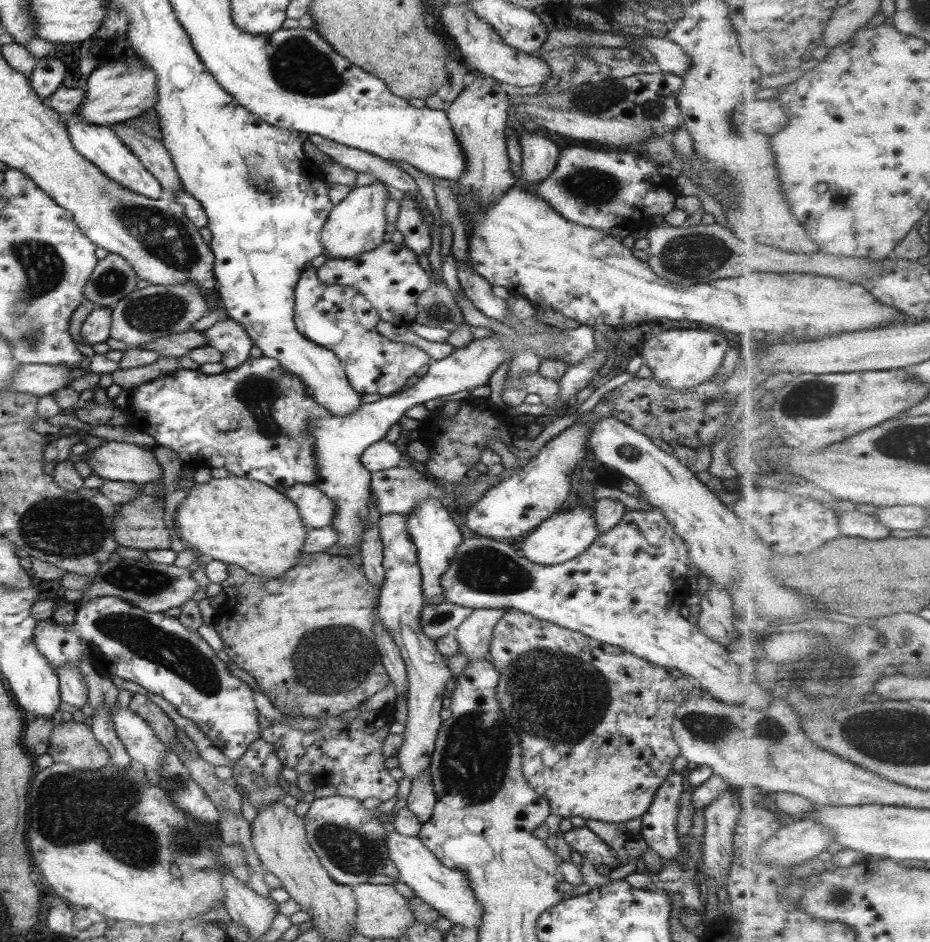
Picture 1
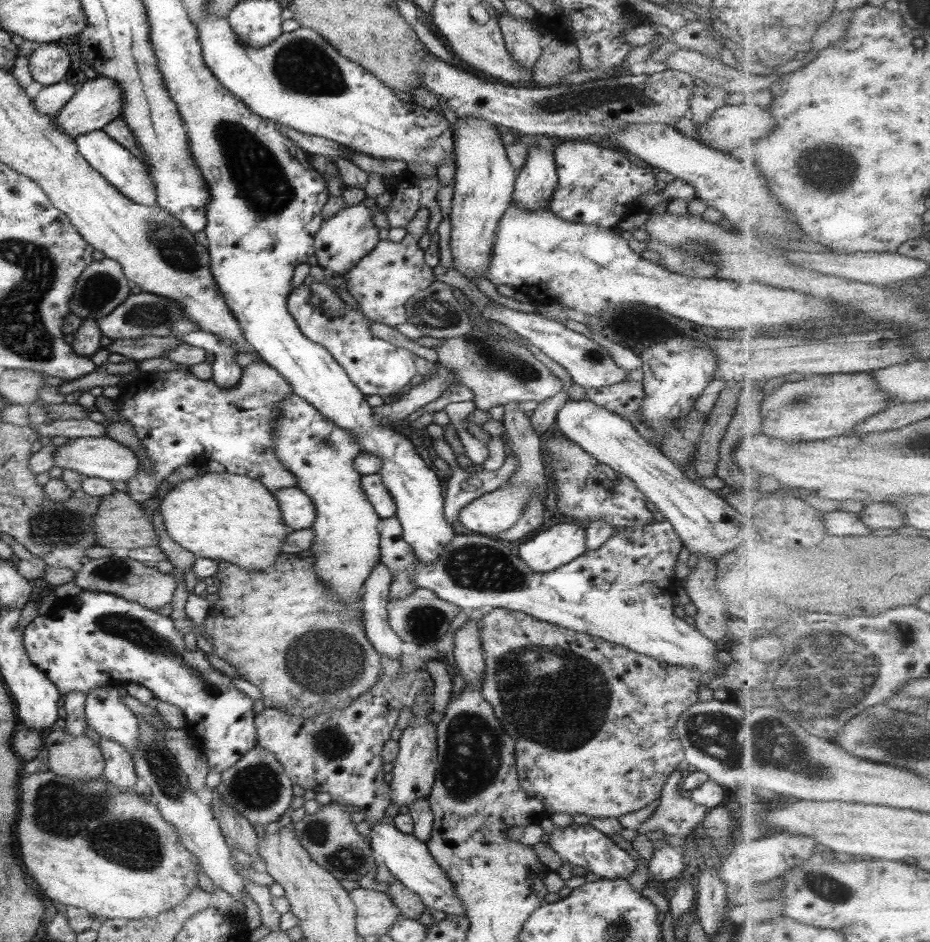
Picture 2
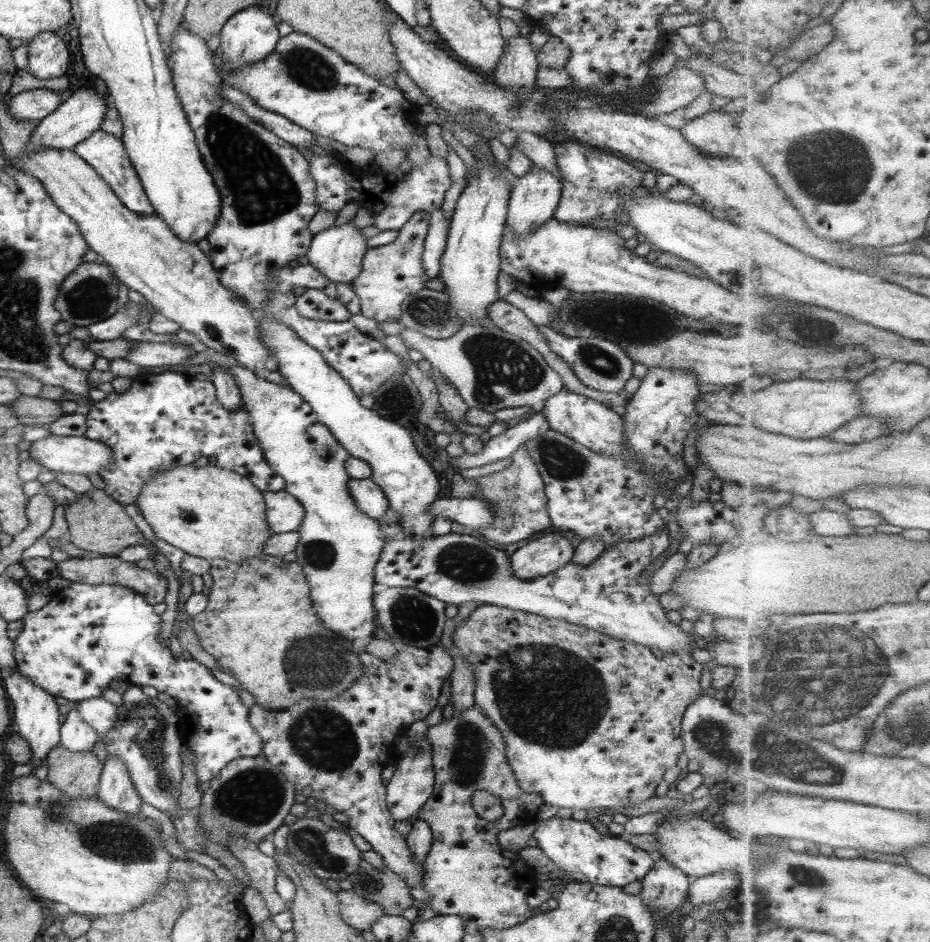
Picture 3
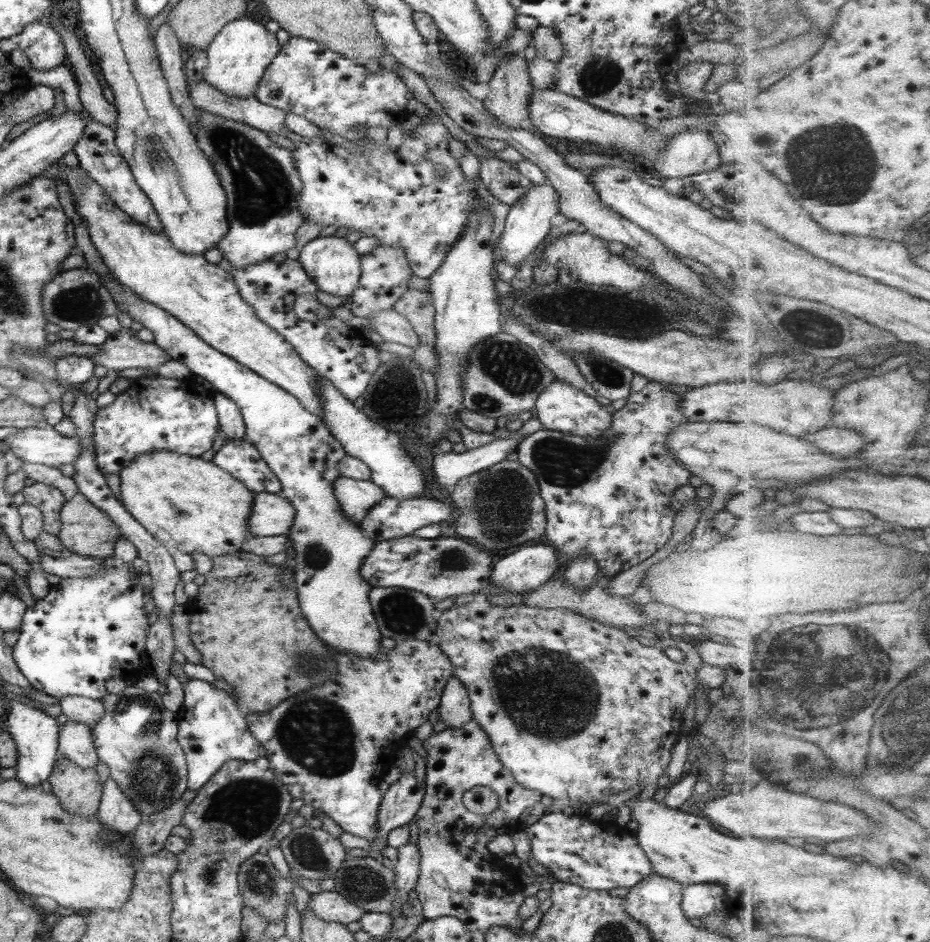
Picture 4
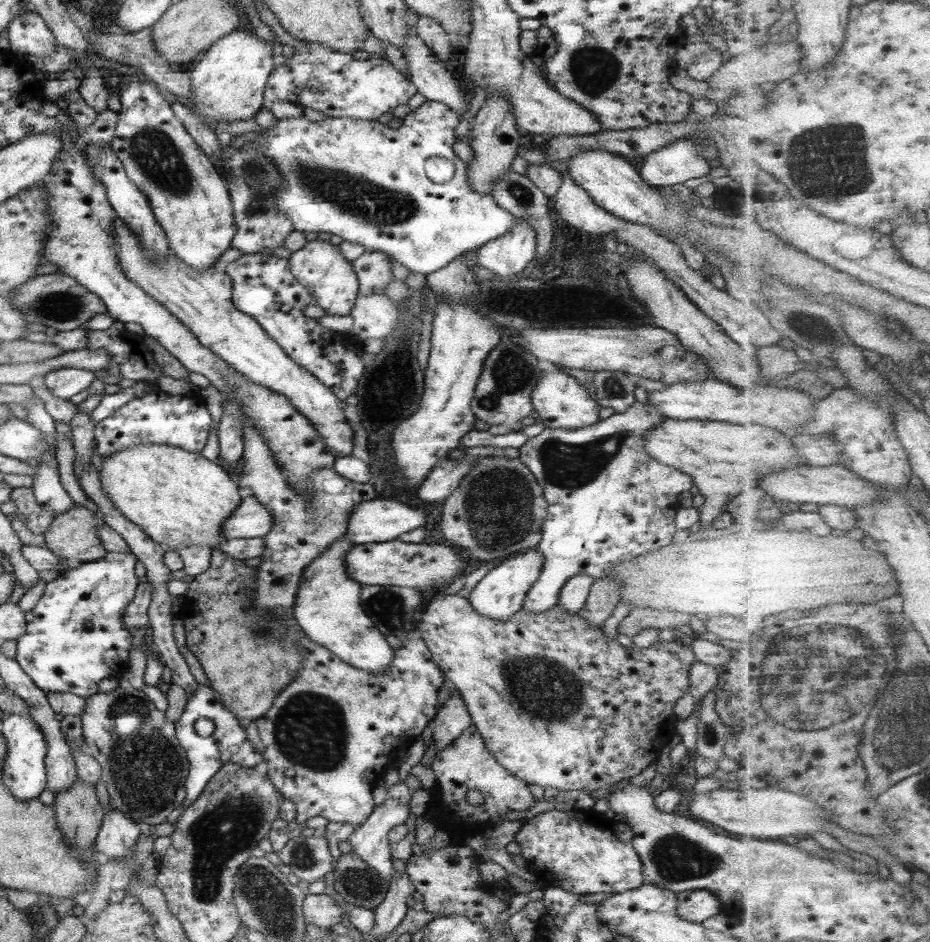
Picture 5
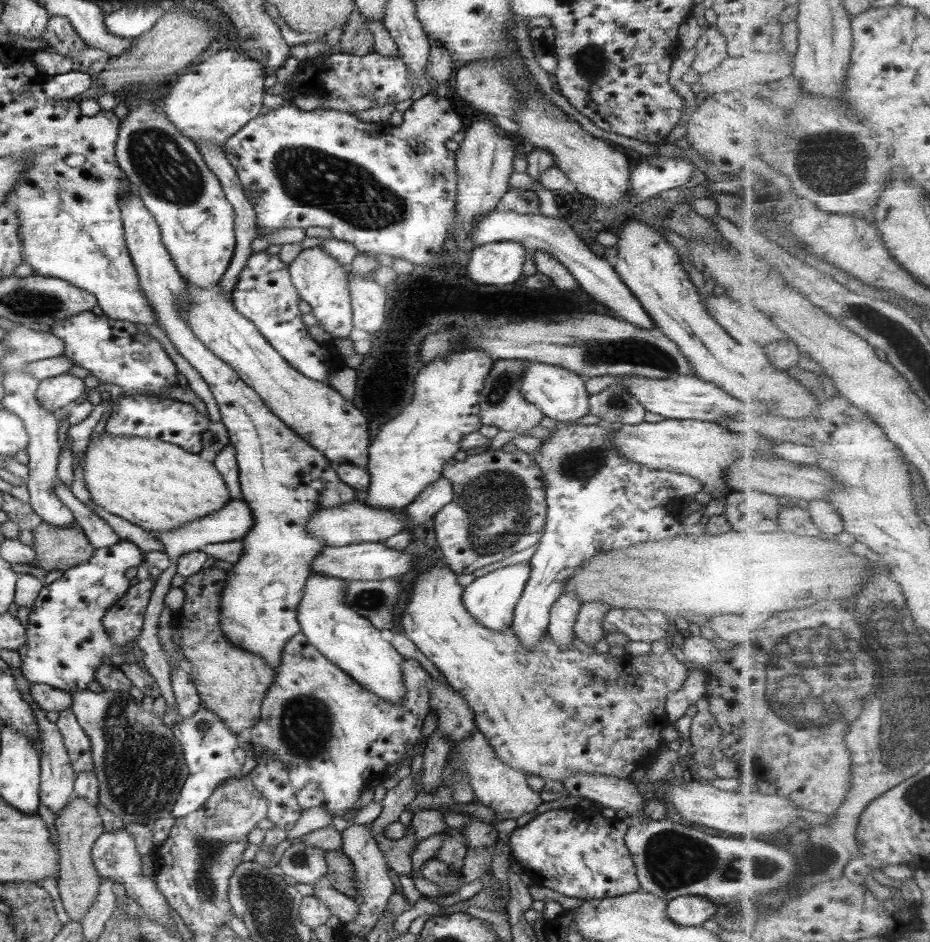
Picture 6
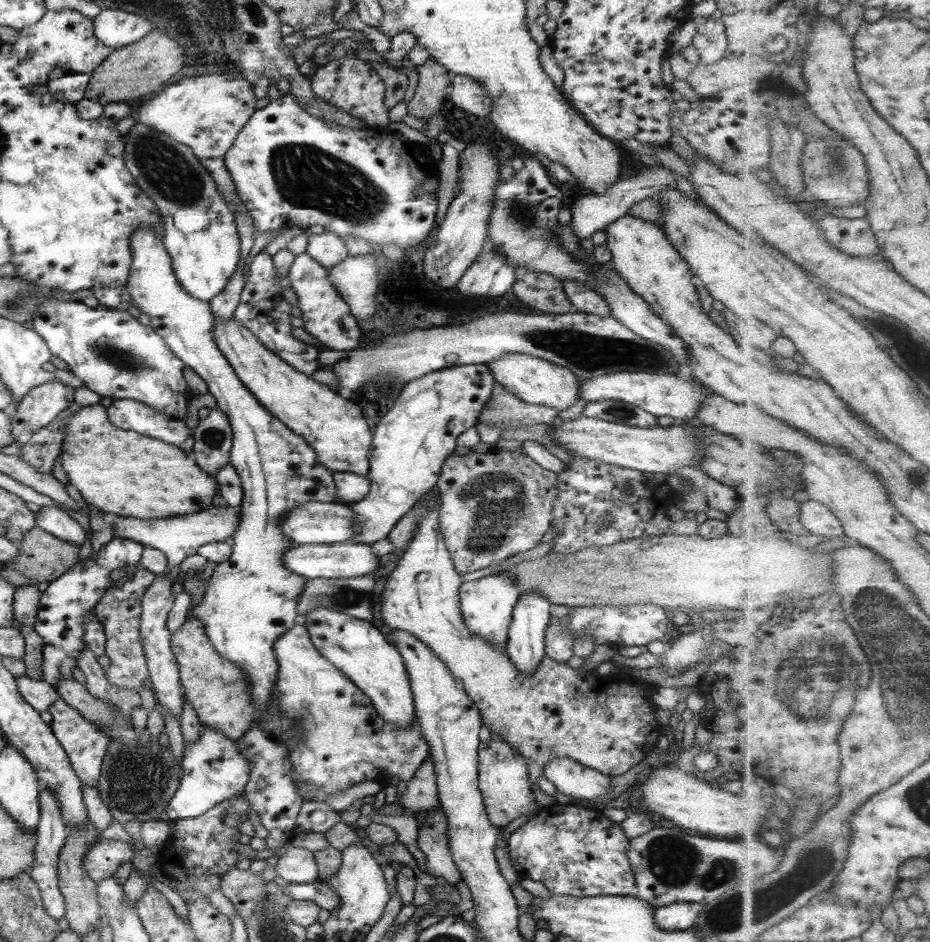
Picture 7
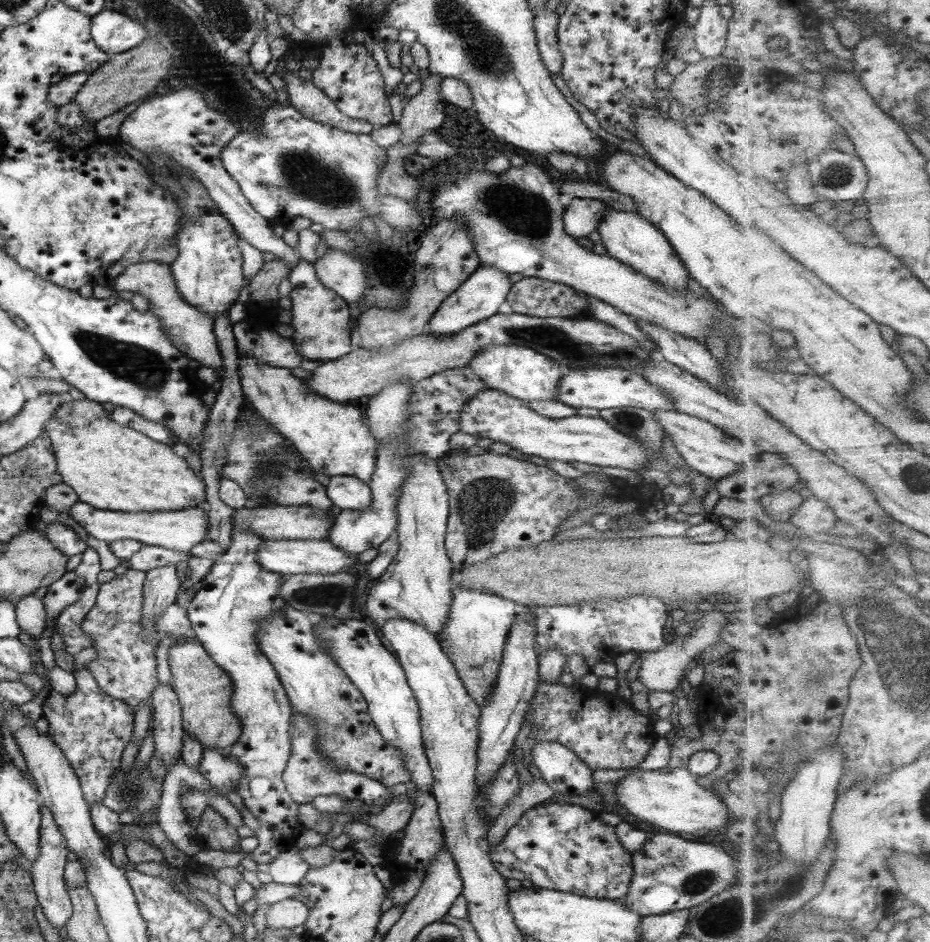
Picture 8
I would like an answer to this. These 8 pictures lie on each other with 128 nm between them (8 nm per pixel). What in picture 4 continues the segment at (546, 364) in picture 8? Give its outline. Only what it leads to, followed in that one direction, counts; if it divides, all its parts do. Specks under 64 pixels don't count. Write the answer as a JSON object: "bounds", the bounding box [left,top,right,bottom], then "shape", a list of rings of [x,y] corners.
{"bounds":[536,379,612,437],"shape":[[[555,379],[539,392],[536,399],[536,416],[538,416],[542,428],[552,429],[563,433],[586,437],[598,437],[598,435],[608,431],[612,425],[612,415],[605,405],[599,403],[588,393],[578,390],[578,388],[558,379]]]}

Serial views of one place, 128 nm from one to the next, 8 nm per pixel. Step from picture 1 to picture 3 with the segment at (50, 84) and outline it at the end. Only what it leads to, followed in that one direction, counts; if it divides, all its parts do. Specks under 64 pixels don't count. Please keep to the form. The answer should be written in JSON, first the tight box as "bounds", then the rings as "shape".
{"bounds":[28,31,70,80],"shape":[[[54,31],[39,32],[28,42],[28,73],[41,80],[64,76],[70,59],[70,50]]]}

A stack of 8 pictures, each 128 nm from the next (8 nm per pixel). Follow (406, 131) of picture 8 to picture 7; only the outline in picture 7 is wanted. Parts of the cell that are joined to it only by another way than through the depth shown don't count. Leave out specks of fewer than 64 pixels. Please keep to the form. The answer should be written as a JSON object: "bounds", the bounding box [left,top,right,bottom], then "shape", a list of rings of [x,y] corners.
{"bounds":[407,58,450,118],"shape":[[[432,58],[414,68],[420,79],[414,97],[407,104],[407,114],[413,118],[430,118],[441,112],[441,105],[448,97],[450,74]]]}

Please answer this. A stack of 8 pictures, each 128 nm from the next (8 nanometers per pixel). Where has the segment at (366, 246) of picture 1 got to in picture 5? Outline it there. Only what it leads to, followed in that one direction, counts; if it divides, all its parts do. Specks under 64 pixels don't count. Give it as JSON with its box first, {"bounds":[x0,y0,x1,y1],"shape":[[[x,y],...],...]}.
{"bounds":[288,240,359,316],"shape":[[[312,240],[304,248],[293,252],[288,258],[292,274],[311,295],[312,305],[326,310],[328,316],[348,316],[359,296],[359,282],[350,260],[328,241]]]}

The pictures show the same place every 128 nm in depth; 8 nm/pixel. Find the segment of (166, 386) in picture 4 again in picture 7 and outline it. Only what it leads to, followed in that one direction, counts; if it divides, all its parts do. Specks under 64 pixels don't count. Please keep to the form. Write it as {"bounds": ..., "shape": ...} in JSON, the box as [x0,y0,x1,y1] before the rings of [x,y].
{"bounds":[107,400,193,452],"shape":[[[113,400],[107,408],[108,421],[115,427],[151,436],[173,444],[183,451],[192,452],[193,432],[185,420],[170,418],[136,400]]]}

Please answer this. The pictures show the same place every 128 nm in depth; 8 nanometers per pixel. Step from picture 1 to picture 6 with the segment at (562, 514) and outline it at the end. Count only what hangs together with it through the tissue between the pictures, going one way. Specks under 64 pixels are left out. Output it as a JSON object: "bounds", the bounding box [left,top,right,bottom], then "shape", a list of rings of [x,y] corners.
{"bounds":[462,563,530,631],"shape":[[[521,563],[473,578],[471,583],[463,588],[462,602],[466,610],[476,618],[478,623],[490,631],[510,629],[513,622],[514,607],[522,596],[522,591],[530,578],[530,572],[529,563]]]}

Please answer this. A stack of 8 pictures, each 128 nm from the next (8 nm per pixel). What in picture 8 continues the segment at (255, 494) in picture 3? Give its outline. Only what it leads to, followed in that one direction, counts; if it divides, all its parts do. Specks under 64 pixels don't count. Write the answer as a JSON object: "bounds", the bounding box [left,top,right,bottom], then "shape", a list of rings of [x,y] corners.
{"bounds":[43,399,205,512],"shape":[[[66,399],[58,411],[52,413],[52,417],[48,419],[48,423],[44,425],[43,432],[46,432],[46,436],[50,439],[52,444],[52,450],[56,458],[56,464],[58,468],[58,474],[61,476],[61,480],[64,484],[72,487],[78,495],[78,501],[83,501],[85,504],[92,506],[93,508],[108,510],[108,511],[122,511],[122,512],[152,512],[152,511],[178,511],[186,508],[196,508],[198,505],[205,504],[205,483],[200,477],[196,476],[193,470],[190,468],[184,456],[180,456],[175,452],[175,449],[168,444],[162,442],[156,442],[148,438],[144,433],[138,432],[136,429],[128,428],[118,424],[111,417],[111,413],[102,407],[102,403],[94,402],[90,399]]]}

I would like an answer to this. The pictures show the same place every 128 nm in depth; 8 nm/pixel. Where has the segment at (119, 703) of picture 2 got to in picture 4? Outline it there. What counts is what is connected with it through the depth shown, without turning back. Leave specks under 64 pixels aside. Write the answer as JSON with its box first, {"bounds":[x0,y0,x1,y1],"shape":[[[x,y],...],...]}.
{"bounds":[59,696,104,727],"shape":[[[63,696],[59,698],[60,708],[70,721],[91,727],[104,715],[102,700],[94,700],[83,696]]]}

